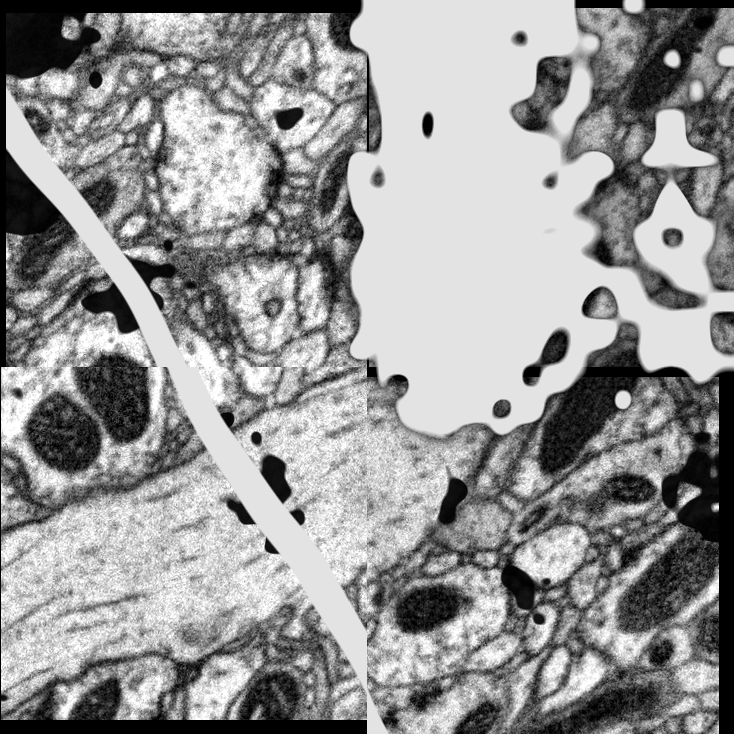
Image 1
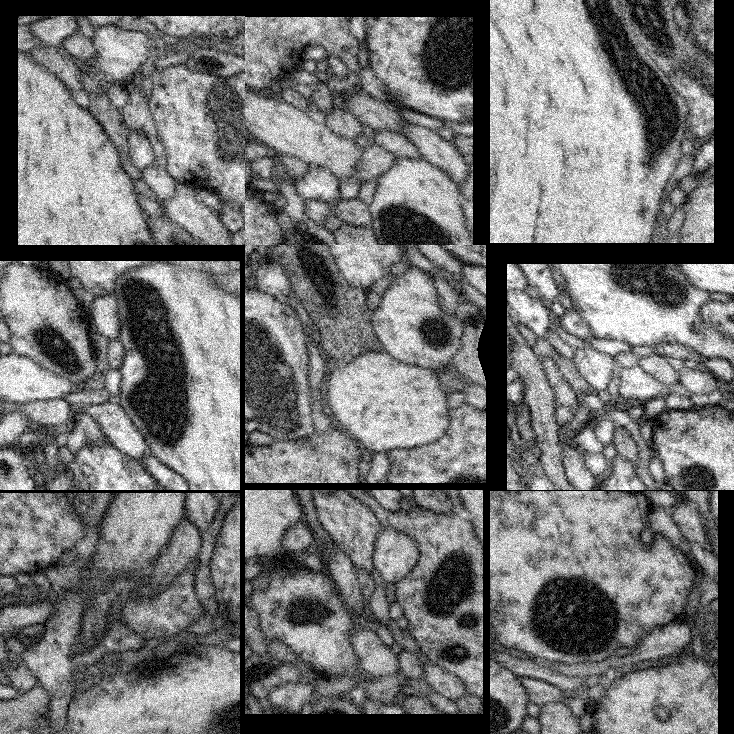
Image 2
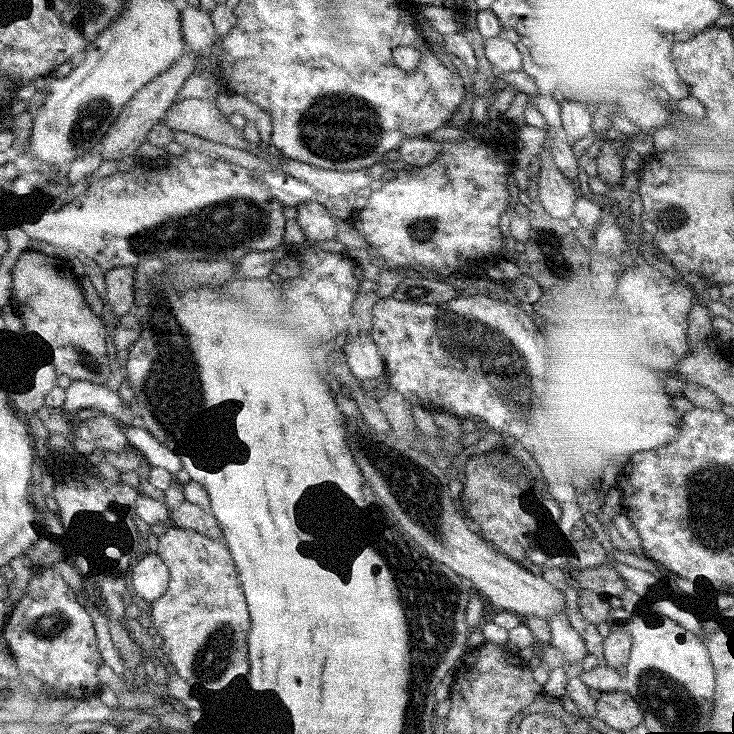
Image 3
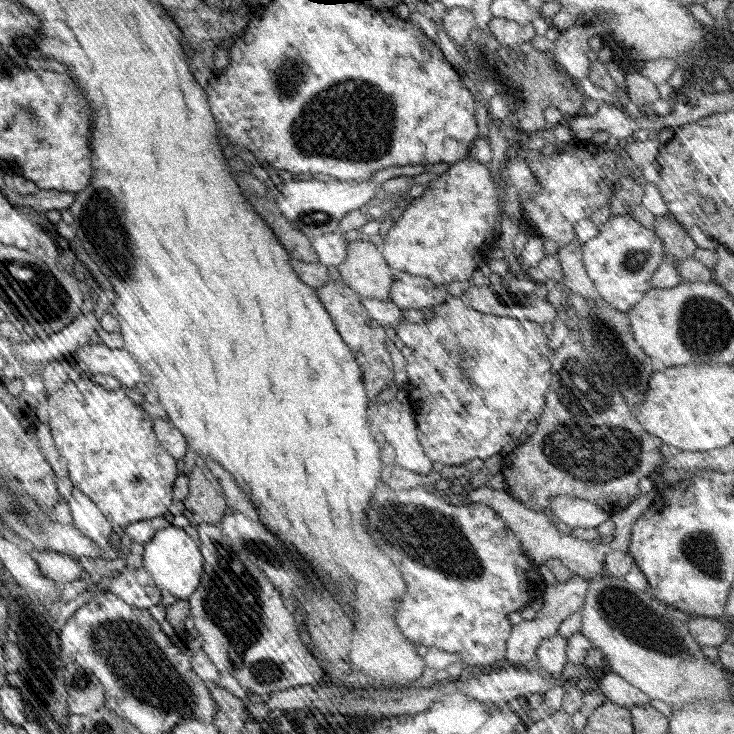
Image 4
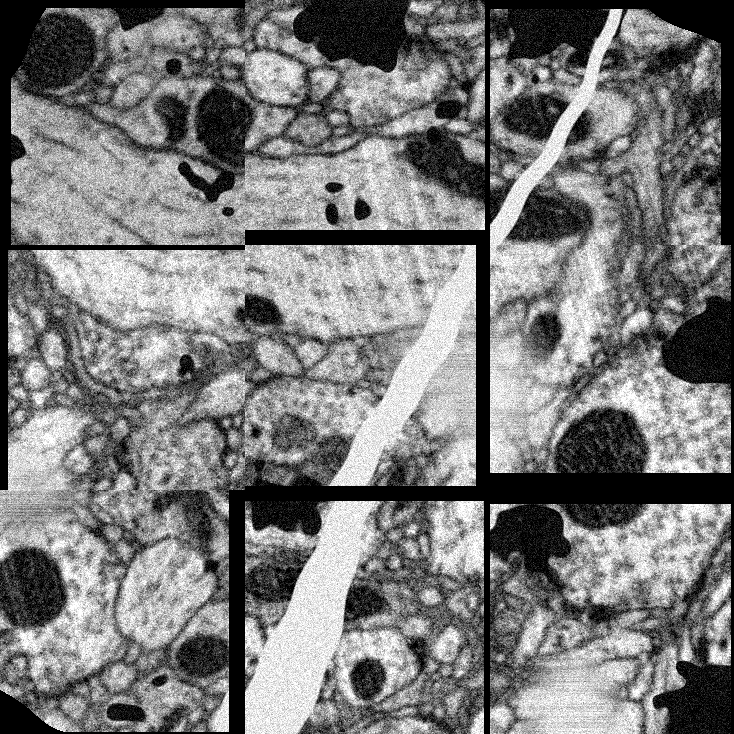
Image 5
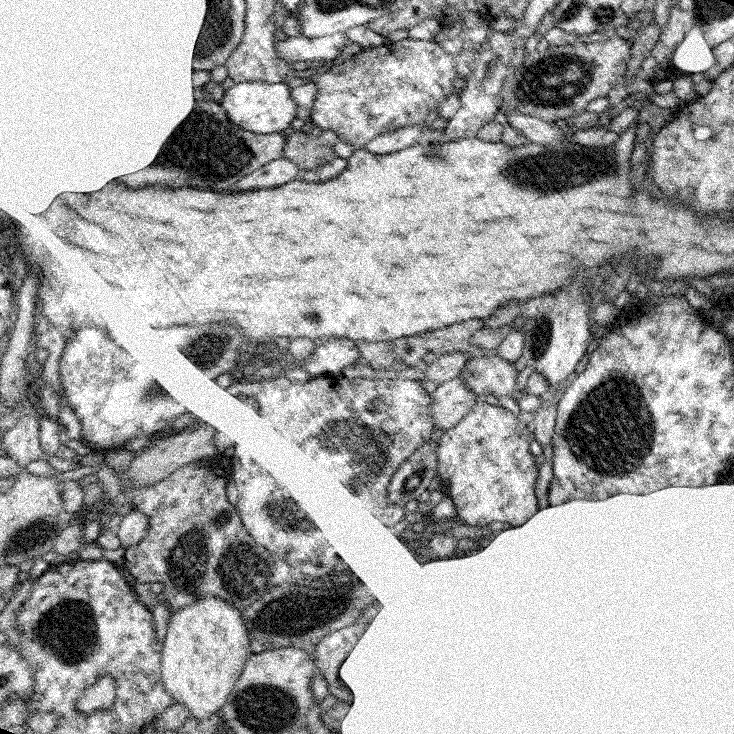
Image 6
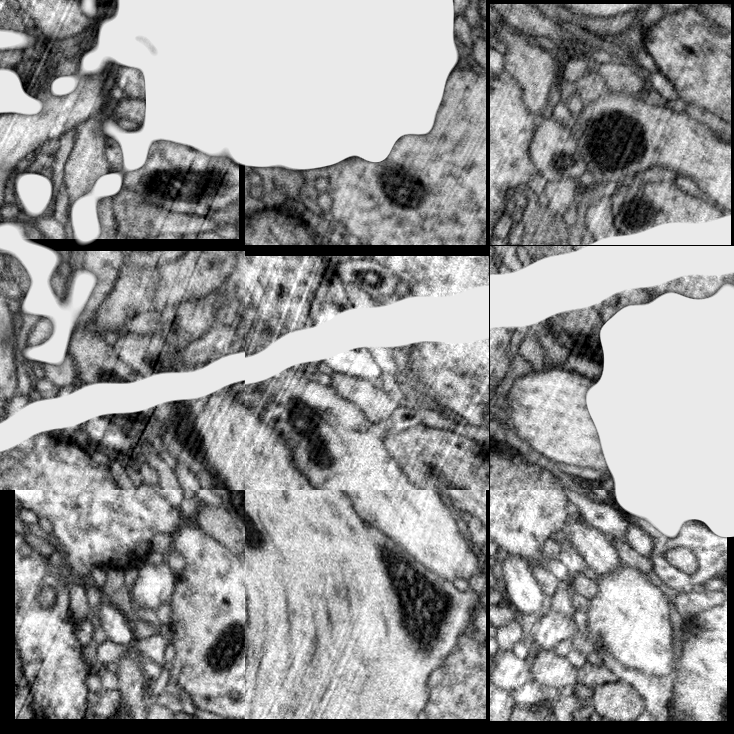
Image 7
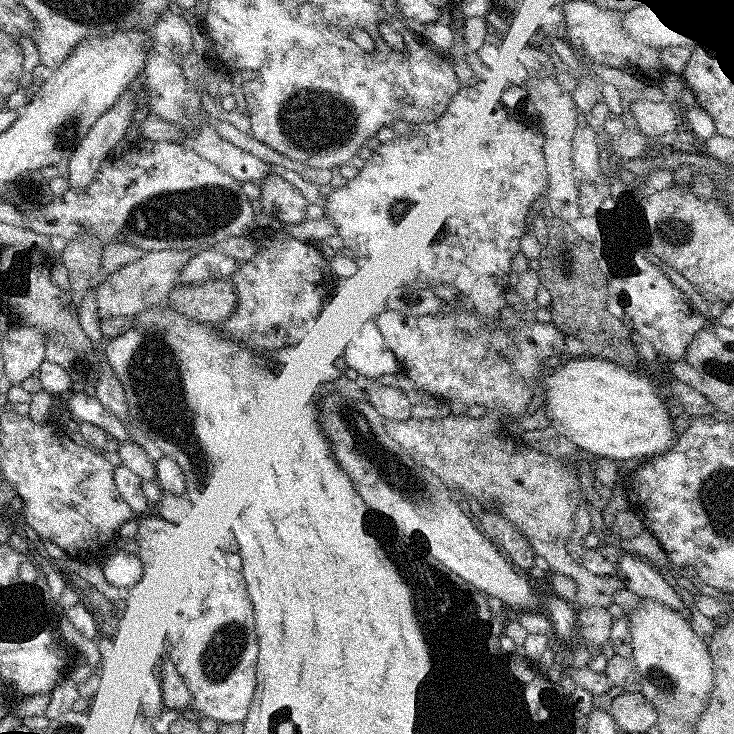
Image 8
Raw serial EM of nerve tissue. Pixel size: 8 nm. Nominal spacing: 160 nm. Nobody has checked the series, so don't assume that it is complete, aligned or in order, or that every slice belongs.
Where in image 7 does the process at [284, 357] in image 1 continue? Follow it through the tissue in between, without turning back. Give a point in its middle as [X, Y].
[282, 180]

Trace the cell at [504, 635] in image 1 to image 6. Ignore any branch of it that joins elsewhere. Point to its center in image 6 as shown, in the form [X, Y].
[298, 48]

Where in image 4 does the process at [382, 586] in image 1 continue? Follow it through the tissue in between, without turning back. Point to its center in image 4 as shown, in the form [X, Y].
[93, 359]

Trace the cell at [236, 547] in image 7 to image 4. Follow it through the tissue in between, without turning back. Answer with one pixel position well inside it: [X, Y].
[206, 504]

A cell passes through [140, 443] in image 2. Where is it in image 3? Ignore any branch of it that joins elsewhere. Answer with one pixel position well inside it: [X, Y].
[81, 395]

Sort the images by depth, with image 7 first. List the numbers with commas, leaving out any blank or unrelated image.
7, 8, 3, 2, 5, 6, 4, 1

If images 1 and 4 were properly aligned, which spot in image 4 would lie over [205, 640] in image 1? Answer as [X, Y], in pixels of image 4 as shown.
[90, 224]

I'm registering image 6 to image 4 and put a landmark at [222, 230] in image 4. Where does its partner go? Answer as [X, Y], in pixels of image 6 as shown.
[560, 266]

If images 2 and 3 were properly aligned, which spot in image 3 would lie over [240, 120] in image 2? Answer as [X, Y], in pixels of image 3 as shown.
[467, 349]

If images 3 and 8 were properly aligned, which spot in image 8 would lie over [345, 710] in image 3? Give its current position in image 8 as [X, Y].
[364, 721]

